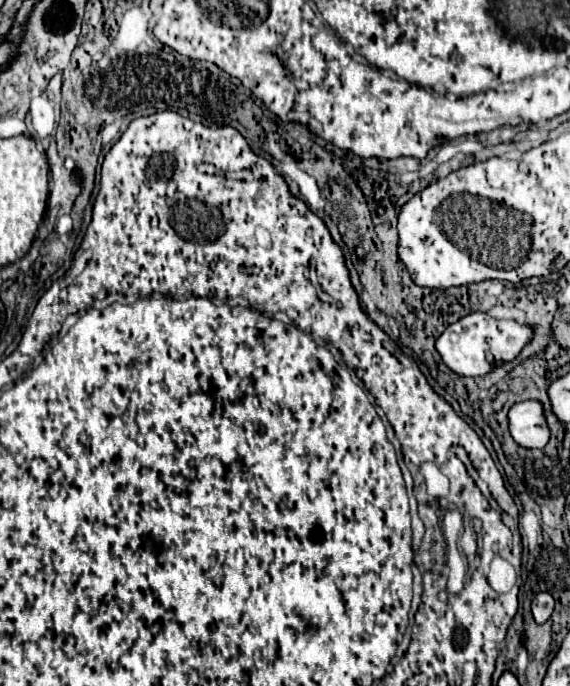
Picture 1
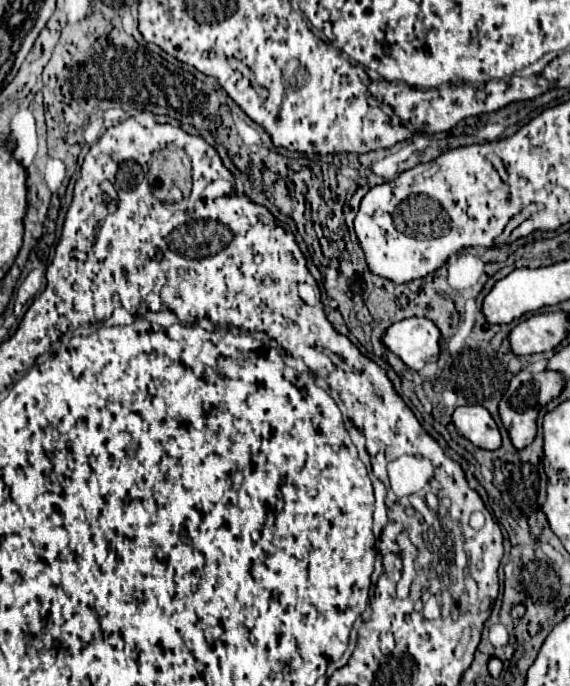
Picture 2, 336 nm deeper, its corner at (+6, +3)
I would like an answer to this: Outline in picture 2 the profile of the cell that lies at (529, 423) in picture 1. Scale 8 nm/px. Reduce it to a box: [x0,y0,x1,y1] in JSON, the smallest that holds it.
[453,405,503,451]

